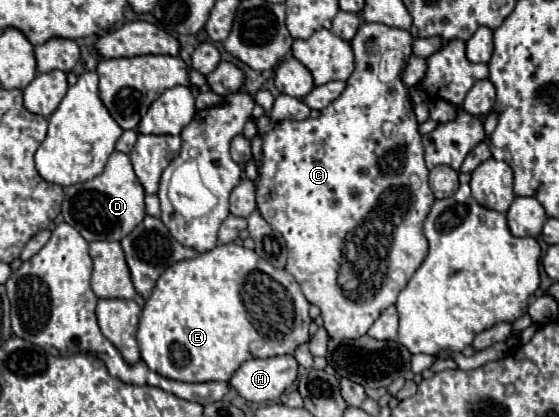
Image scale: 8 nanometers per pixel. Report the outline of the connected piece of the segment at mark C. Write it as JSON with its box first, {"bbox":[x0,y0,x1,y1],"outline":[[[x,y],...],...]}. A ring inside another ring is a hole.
{"bbox":[254,23,434,339],"outline":[[[382,23],[360,25],[352,39],[356,69],[348,77],[342,95],[324,107],[318,119],[278,121],[262,137],[262,169],[254,181],[258,211],[272,229],[282,233],[288,247],[286,271],[294,275],[308,303],[320,309],[324,329],[332,339],[356,339],[366,335],[376,317],[380,317],[388,305],[396,303],[398,293],[428,253],[422,223],[434,203],[434,195],[428,187],[428,169],[424,165],[418,121],[412,113],[412,101],[402,81],[382,83],[378,79],[380,57],[390,49],[402,49],[404,55],[412,55],[412,35],[404,29]],[[384,121],[398,125],[396,137],[388,139],[382,135],[380,127]],[[390,193],[408,193],[408,199],[394,203],[382,201]]]}

